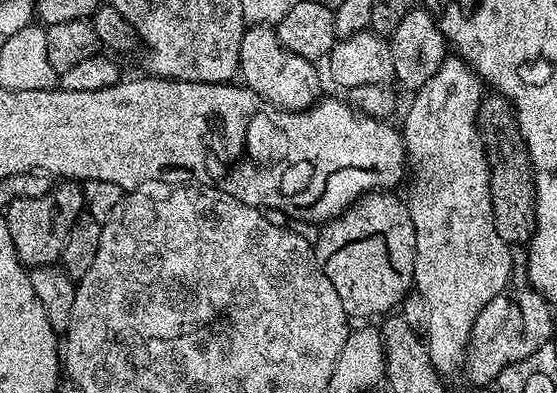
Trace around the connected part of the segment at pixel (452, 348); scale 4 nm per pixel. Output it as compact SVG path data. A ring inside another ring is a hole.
M447 55L440 70L423 88L413 93L414 101L406 112L406 121L400 124L408 172L412 177L408 207L416 230L414 288L428 306L425 346L430 351L432 366L440 374L454 372L457 368L459 371L463 367L476 318L480 318L480 312L492 302L492 298L507 291L509 284L506 283L516 268L516 261L510 253L511 245L496 234L490 193L490 157L478 129L478 111L483 95L483 82L469 64L457 55Z

